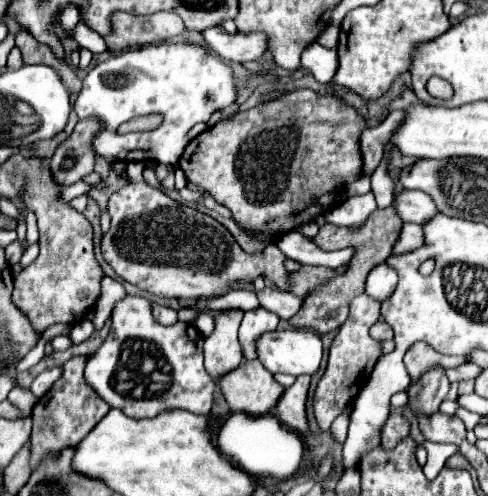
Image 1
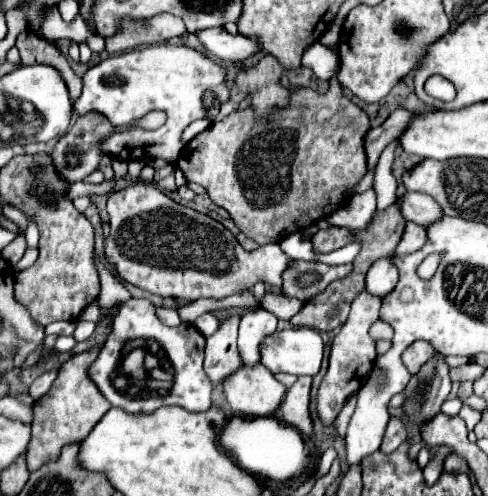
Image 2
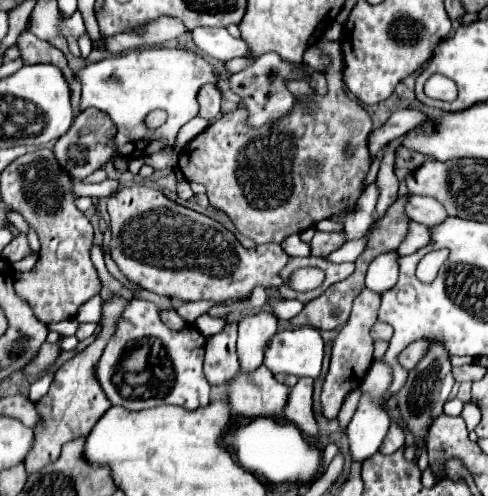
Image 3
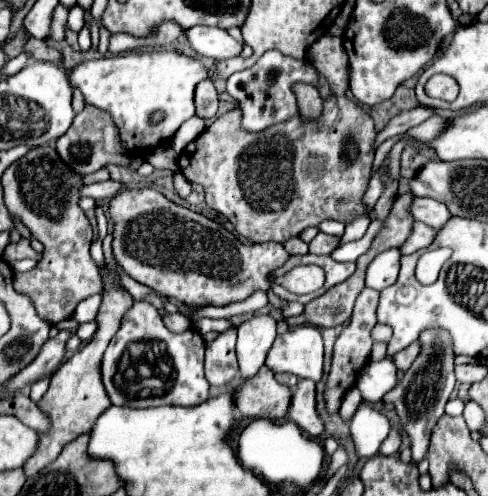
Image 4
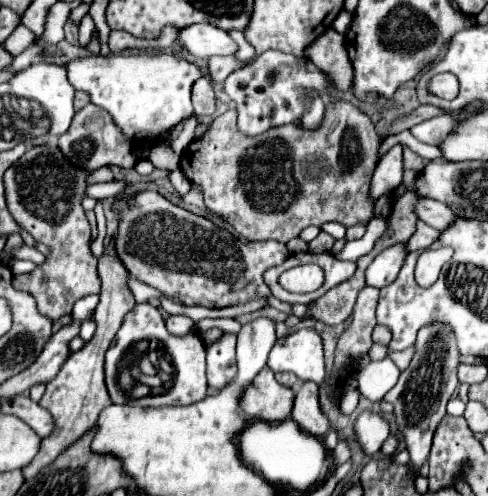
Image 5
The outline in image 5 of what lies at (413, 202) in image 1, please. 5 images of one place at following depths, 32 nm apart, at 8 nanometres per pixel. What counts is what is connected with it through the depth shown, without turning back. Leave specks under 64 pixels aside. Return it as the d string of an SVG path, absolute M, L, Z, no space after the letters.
M420 198L416 202L416 216L436 230L448 228L448 224L452 224L452 220L456 218L456 214L446 204L440 204L432 198Z

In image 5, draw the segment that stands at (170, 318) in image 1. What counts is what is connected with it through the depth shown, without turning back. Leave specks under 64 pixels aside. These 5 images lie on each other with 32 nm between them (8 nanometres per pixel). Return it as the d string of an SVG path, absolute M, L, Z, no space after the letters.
M168 316L166 328L168 328L168 332L172 332L176 336L184 336L184 334L192 332L196 328L196 324L188 316Z

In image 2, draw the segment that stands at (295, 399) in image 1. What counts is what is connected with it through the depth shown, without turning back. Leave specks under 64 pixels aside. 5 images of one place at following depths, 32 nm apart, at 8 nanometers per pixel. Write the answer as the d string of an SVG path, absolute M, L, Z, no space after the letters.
M300 376L296 384L286 390L284 404L280 404L280 412L276 414L280 420L284 420L288 426L296 428L304 436L312 434L312 420L308 412L310 384L312 384L310 376Z

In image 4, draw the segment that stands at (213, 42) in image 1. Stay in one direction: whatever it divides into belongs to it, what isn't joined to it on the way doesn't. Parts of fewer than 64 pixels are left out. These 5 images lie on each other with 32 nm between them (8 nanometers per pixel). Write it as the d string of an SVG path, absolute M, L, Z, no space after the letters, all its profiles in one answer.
M194 26L186 30L186 38L198 56L210 56L218 60L240 56L244 48L242 42L236 42L224 28L216 26Z

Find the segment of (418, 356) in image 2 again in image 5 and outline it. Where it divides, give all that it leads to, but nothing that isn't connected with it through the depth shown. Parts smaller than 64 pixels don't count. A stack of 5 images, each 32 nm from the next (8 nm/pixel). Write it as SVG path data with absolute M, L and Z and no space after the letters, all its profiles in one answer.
M415 345L403 351L390 351L388 350L388 356L392 358L392 362L400 368L400 370L404 370L404 368L408 368L408 364L410 364L410 360L412 360L412 356L414 356Z

